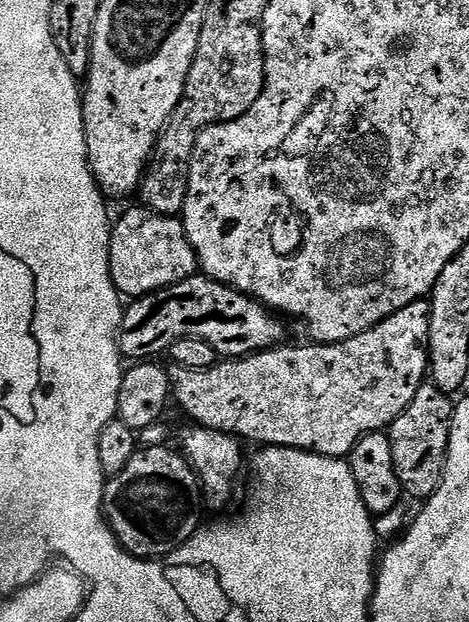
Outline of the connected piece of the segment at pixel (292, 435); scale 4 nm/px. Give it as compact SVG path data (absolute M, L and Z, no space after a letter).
M416 300L407 306L403 306L403 310L391 314L391 318L379 322L371 330L367 330L355 338L347 338L341 344L314 344L309 342L306 345L306 348L278 346L268 348L265 352L254 352L251 356L229 358L224 362L214 364L206 372L193 372L189 368L173 364L168 369L169 390L172 399L175 401L175 404L178 404L193 419L190 421L194 425L226 432L229 436L236 436L245 442L254 440L257 446L298 448L304 452L314 452L320 456L348 457L353 447L369 432L379 432L388 429L393 420L399 418L399 414L403 414L403 410L407 410L411 398L415 398L415 394L420 390L421 385L426 383L429 370L429 300Z

